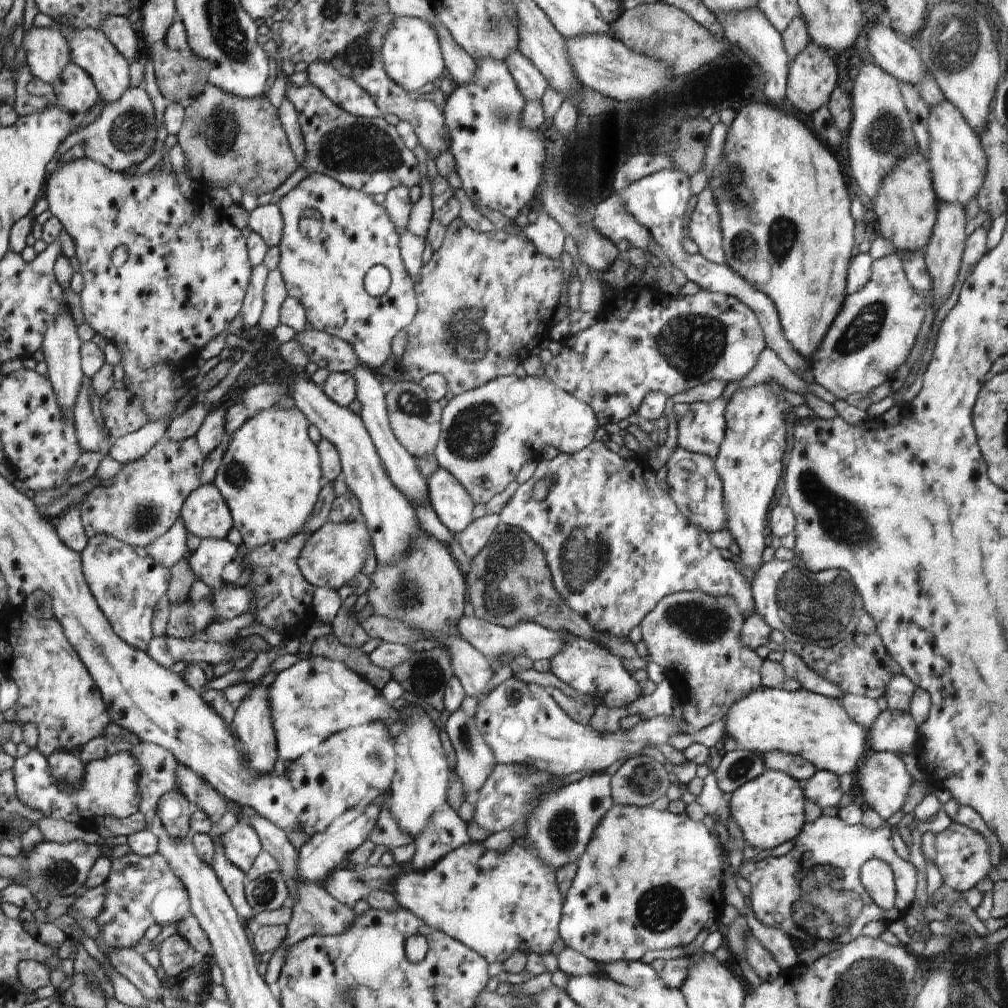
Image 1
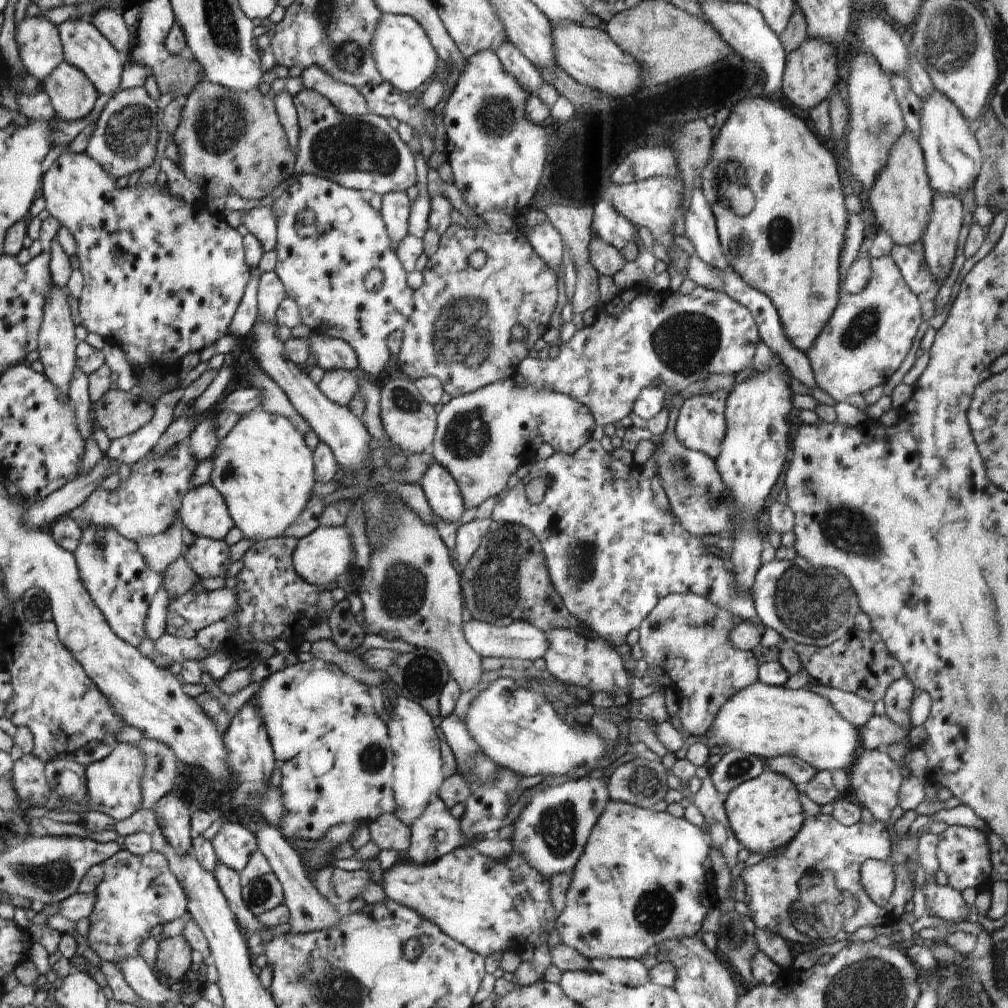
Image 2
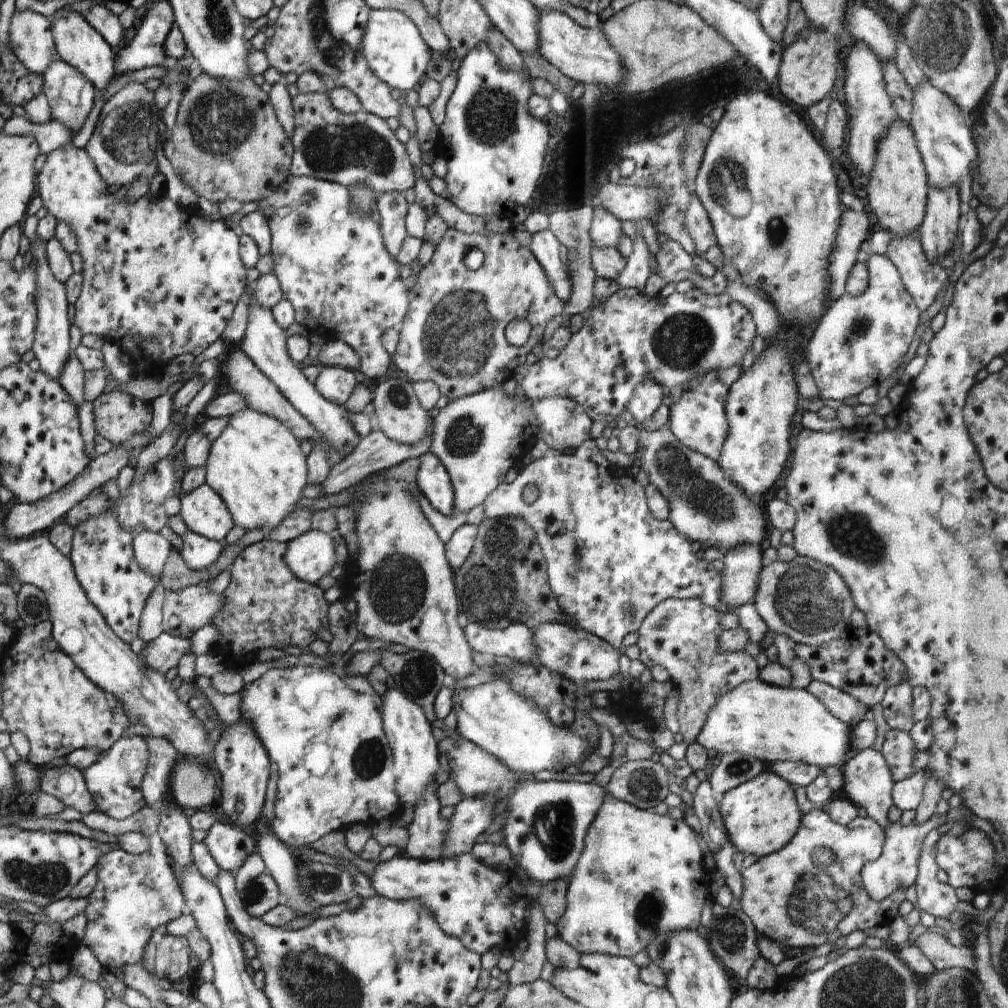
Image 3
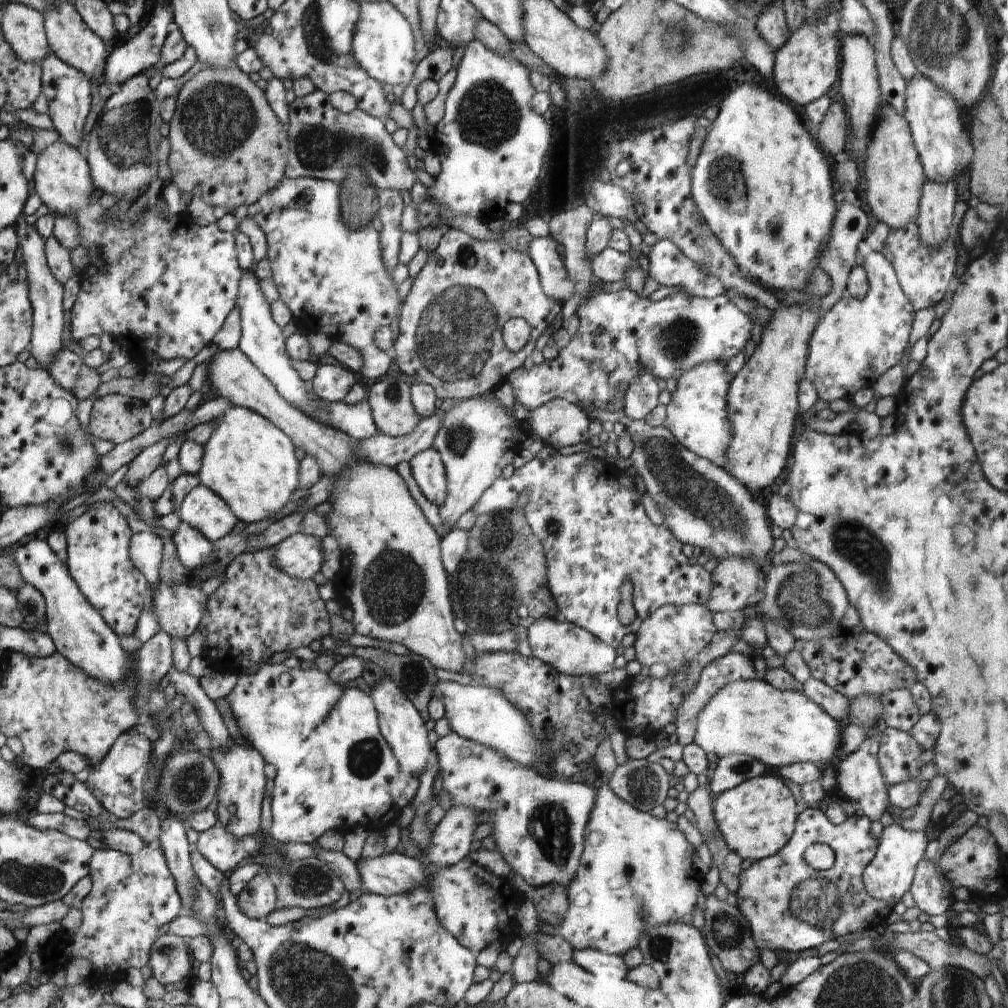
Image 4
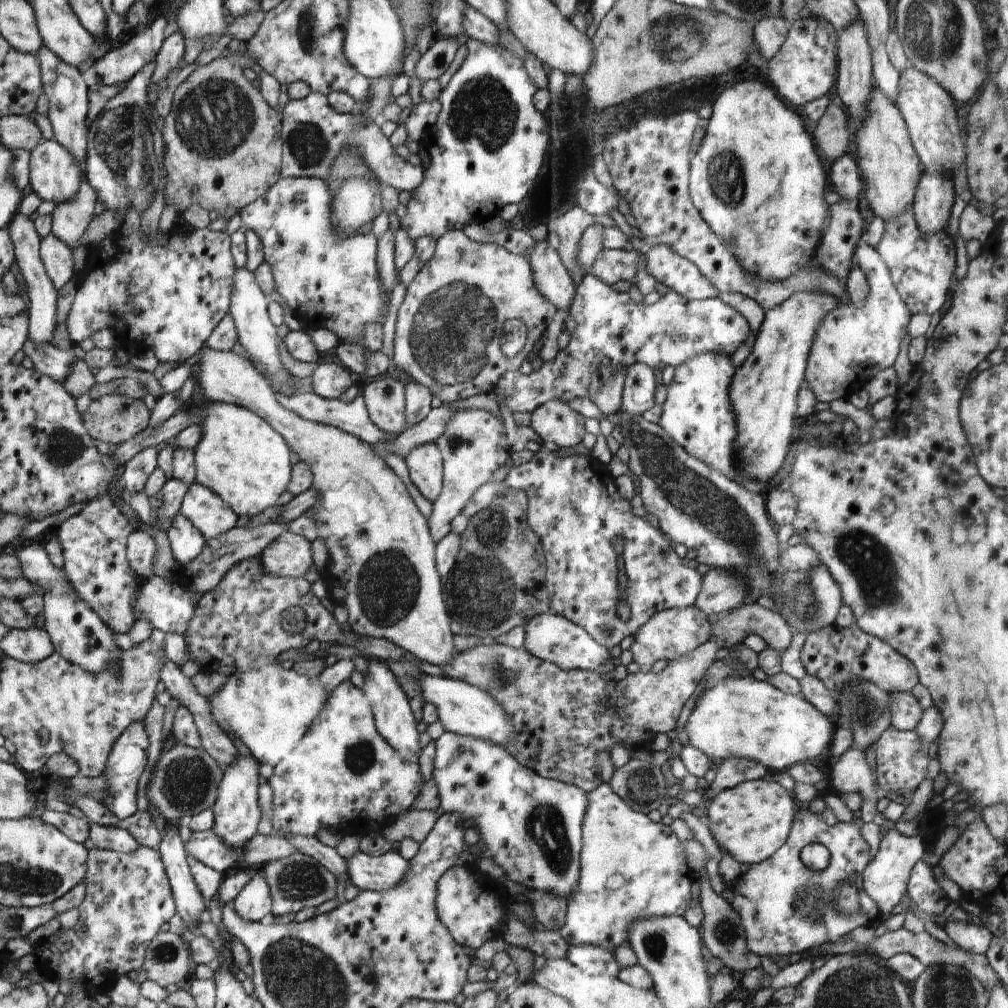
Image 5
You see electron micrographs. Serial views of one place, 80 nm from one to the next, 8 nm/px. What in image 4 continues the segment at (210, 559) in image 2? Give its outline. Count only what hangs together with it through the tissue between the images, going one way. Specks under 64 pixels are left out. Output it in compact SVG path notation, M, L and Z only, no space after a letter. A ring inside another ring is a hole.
M182 520L172 533L172 539L179 561L193 572L202 568L213 552L213 543L196 527Z

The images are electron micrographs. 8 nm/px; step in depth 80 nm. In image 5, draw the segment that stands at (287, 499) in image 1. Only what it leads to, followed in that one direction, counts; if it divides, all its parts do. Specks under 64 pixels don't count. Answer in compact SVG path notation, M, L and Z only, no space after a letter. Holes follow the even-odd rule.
M214 401L213 403L206 402L202 408L204 408L206 404L208 404L208 406L205 410L205 417L200 424L203 435L201 436L199 443L193 449L196 469L195 481L202 486L209 487L210 490L215 491L218 495L221 495L232 509L238 513L238 516L244 515L250 516L251 518L259 512L262 512L265 508L276 505L276 500L278 500L280 494L285 490L288 490L288 486L290 486L290 482L292 482L293 466L290 464L290 452L292 451L285 441L285 438L282 438L282 435L278 434L278 431L274 430L273 427L269 425L269 422L266 422L261 415L254 414L254 411L248 410L246 407L236 406L235 404L222 401Z

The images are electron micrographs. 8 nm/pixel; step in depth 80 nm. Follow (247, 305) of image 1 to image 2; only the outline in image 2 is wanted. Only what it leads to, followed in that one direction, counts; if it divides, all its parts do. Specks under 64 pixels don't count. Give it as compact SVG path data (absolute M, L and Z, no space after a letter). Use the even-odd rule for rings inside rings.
M261 274L258 278L249 278L245 294L241 298L237 312L233 316L233 322L229 326L230 334L236 336L236 338L247 337L249 332L253 330L254 323L258 321L257 290L260 276Z

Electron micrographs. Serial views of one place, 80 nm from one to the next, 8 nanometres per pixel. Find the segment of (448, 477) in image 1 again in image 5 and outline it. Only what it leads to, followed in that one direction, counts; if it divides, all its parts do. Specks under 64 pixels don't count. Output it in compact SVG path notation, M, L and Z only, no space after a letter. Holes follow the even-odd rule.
M435 442L416 445L406 456L409 475L420 494L430 502L442 493L444 458Z

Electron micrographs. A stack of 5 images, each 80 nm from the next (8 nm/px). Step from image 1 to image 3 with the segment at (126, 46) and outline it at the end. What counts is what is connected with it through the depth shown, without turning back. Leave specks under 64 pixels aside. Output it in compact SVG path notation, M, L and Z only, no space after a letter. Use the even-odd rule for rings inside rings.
M94 4L87 12L84 13L84 17L90 24L97 30L104 38L113 50L117 52L122 44L124 29L118 21L118 16L114 15L105 4Z

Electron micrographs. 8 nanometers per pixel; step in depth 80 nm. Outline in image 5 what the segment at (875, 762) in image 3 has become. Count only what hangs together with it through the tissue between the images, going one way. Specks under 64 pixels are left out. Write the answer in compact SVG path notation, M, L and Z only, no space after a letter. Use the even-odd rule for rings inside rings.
M859 747L848 749L832 766L830 774L830 790L838 794L861 794L863 803L858 817L864 823L872 822L877 814L878 796L881 792L866 762L865 750Z

